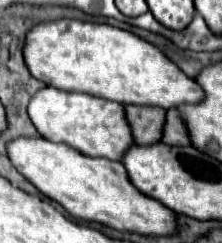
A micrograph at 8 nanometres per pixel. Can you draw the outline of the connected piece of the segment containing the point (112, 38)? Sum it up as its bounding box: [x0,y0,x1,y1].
[24,19,204,109]

